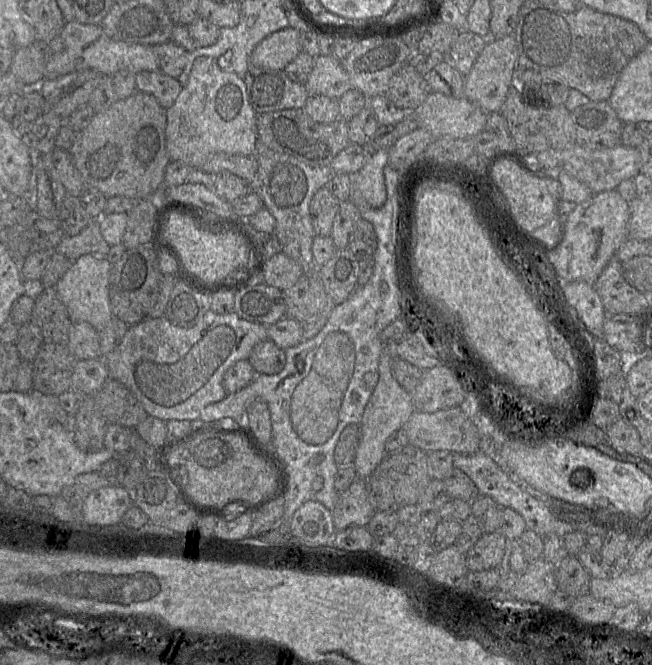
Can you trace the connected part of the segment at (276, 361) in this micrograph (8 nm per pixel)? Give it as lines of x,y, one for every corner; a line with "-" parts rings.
270,339
257,343
247,359
257,374
274,375
282,371
286,363
284,349

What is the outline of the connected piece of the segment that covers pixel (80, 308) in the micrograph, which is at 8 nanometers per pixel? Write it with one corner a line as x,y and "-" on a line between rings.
93,254
82,255
55,285
57,295
68,309
73,323
87,322
98,331
98,334
113,317
109,302
111,268
112,264
106,257

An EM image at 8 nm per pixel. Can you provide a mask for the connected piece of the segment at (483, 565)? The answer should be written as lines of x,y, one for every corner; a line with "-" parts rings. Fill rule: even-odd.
501,531
483,533
466,553
469,571
484,571
498,568
505,555
506,536

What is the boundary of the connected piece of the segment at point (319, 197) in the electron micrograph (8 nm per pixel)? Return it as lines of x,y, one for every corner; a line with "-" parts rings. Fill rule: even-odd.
327,187
320,188
310,202
310,214
316,235
330,236
340,201

